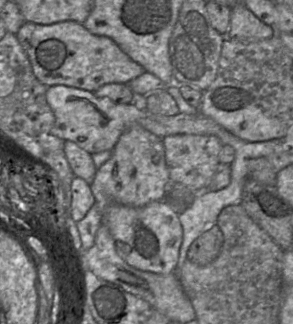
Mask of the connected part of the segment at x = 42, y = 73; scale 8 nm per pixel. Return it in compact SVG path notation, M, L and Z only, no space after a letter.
M75 21L51 25L24 22L16 38L29 59L34 76L45 87L65 85L95 92L109 83L129 83L146 72L111 38L94 35Z

